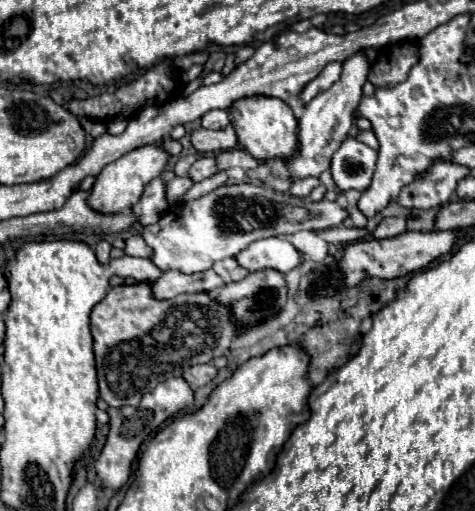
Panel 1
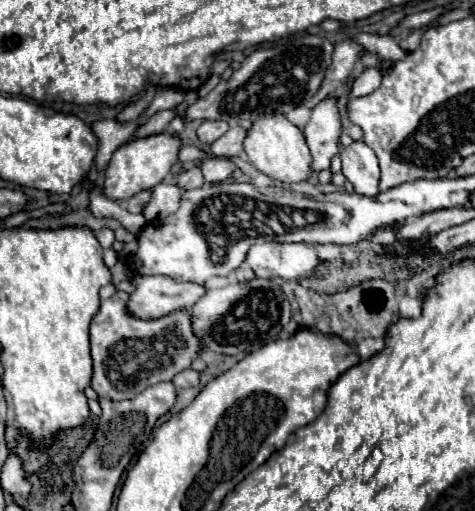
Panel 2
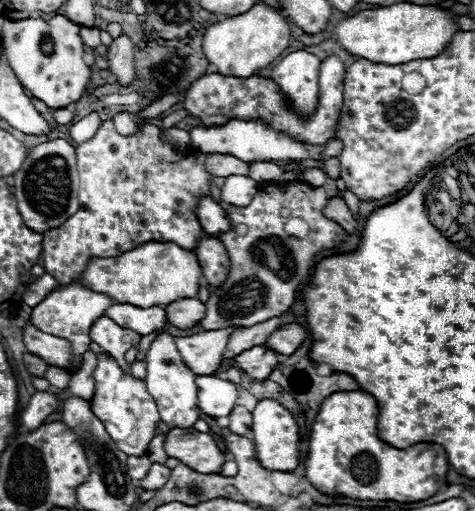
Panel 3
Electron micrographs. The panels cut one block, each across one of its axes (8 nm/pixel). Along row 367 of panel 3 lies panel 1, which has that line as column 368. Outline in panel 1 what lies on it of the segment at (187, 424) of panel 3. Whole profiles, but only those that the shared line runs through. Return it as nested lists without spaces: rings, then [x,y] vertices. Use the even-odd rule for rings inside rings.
[[[346,138],[334,152],[330,174],[338,190],[366,190],[376,168],[376,152],[356,138]]]

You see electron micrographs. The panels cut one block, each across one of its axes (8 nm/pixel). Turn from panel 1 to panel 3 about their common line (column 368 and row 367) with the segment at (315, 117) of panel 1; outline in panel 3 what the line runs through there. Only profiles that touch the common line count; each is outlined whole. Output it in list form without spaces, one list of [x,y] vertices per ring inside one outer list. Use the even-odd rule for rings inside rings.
[[[24,324],[22,342],[30,354],[40,356],[50,366],[70,370],[70,344],[64,338],[40,332],[34,324]]]

